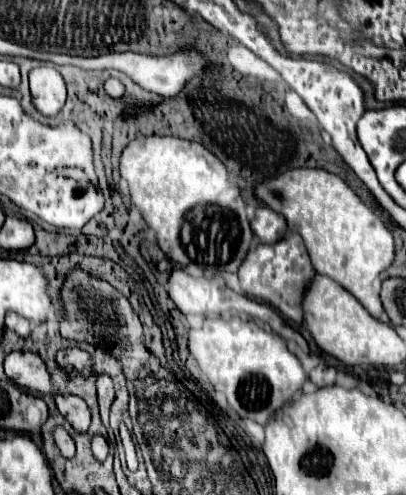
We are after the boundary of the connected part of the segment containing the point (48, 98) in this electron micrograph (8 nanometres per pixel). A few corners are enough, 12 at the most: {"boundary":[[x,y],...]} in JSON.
{"boundary":[[54,67],[30,71],[32,103],[46,117],[66,101]]}

